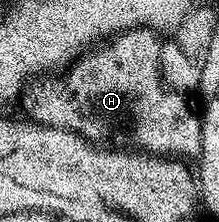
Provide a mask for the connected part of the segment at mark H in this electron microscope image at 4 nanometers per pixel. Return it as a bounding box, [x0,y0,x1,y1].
[20,28,202,158]

